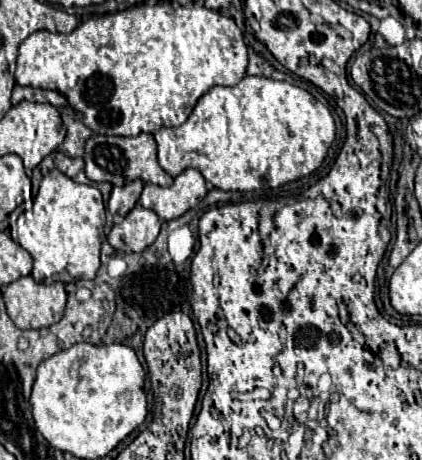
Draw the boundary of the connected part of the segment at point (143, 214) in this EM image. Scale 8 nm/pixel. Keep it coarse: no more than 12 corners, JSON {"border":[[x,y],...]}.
{"border":[[135,205],[107,241],[123,253],[145,251],[159,235],[155,211]]}

